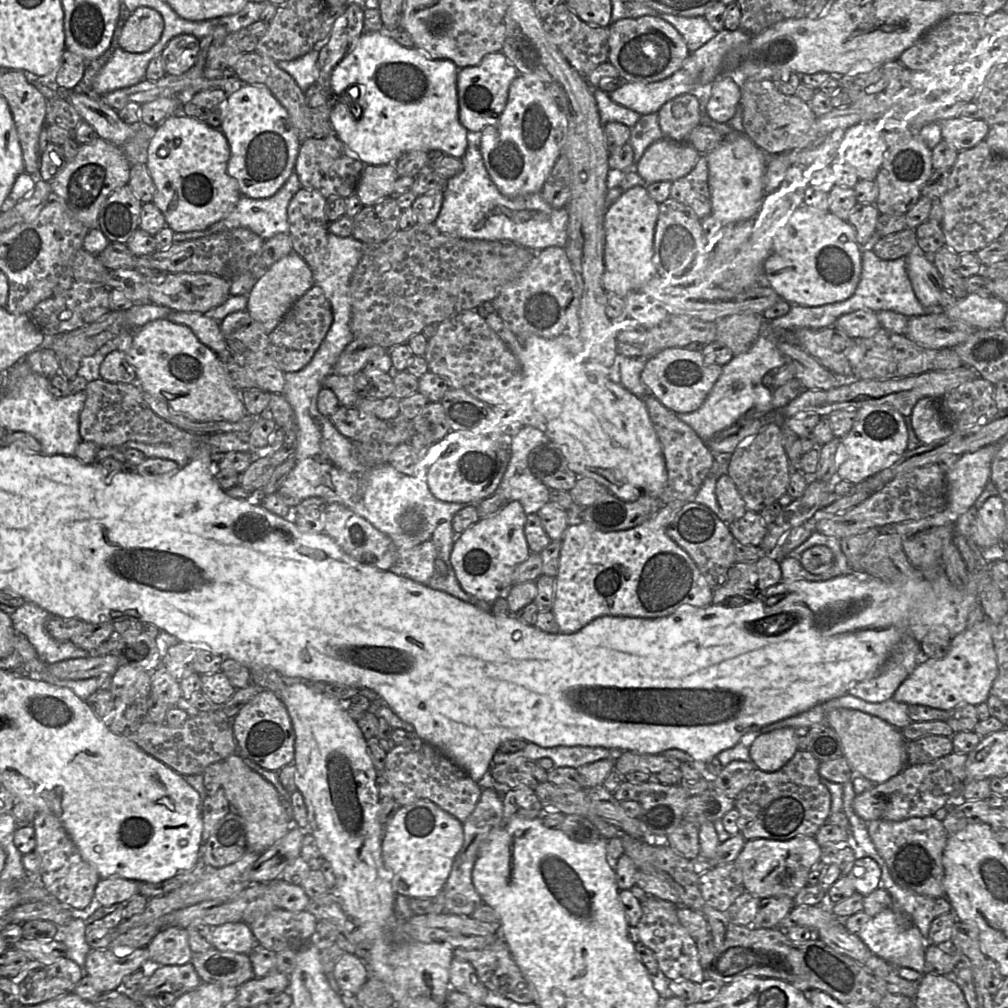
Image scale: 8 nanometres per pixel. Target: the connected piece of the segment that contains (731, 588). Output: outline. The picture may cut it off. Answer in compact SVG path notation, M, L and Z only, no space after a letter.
M767 555L755 562L735 562L728 568L726 582L713 590L712 604L720 604L731 596L740 596L747 601L758 599L768 587L782 580L781 574L779 561L769 558Z

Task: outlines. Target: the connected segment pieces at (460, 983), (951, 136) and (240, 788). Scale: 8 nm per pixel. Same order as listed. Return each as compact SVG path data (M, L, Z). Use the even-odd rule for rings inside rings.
M453 959L449 969L449 978L452 989L465 994L476 1004L483 1004L488 989L480 982L470 963Z
M953 117L939 122L941 138L956 151L971 148L985 139L988 125L971 117Z
M233 753L221 761L221 787L245 825L246 850L262 853L289 830L289 819L280 803L280 794L263 776L252 770L241 755Z

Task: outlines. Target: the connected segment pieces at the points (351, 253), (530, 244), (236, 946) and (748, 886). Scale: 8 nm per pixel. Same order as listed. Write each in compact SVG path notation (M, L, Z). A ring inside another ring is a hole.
M329 233L328 253L323 263L313 271L314 285L322 289L332 305L334 323L311 362L299 372L284 375L285 390L283 396L292 407L297 422L297 460L294 474L285 482L279 491L279 495L282 498L322 498L329 504L338 503L348 507L356 514L367 519L393 541L395 545L395 564L390 571L425 584L434 577L436 559L442 560L446 566L451 565L450 554L455 541L452 519L460 509L469 504L438 500L431 493L425 477L411 477L401 474L389 464L373 468L364 466L357 458L355 444L344 437L334 427L331 420L319 412L317 406L318 394L325 388L324 381L329 376L336 375L336 365L340 357L354 343L352 331L353 311L349 286L354 271L369 248L372 247L366 246L352 236L341 238Z
M468 146L461 159L463 170L448 180L442 209L434 223L441 233L466 240L513 242L536 253L550 247L566 248L569 221L566 207L551 207L541 192L505 197L490 178L479 147Z
M228 922L211 926L211 944L220 951L249 954L259 943L249 925L244 922Z
M797 836L790 840L751 839L745 842L735 859L740 869L745 891L758 899L773 896L795 898L797 893L808 885L808 874L820 860L821 847L814 836Z

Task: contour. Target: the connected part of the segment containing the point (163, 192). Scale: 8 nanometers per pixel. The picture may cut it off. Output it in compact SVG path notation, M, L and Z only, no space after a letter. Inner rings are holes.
M184 113L167 117L153 131L147 150L146 166L155 185L152 202L165 217L166 227L175 233L204 230L228 216L242 197L237 181L227 172L230 158L228 141L219 128L213 128ZM162 146L168 147L165 157L158 154Z

